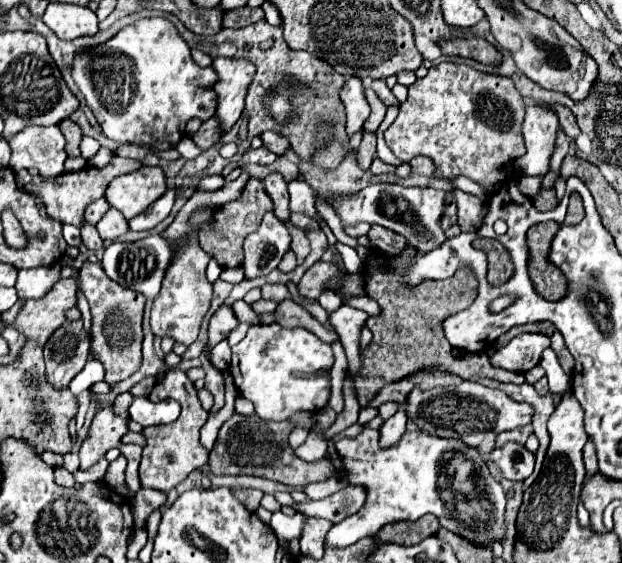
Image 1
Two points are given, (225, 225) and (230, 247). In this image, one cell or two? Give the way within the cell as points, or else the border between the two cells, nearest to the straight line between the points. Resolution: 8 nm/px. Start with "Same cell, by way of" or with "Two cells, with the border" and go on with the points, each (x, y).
Same cell, by way of (233, 245)

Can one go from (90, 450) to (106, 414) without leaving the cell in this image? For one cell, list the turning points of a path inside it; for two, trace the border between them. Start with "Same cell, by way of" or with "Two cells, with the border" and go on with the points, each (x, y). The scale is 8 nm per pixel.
Same cell, by way of (101, 433)

